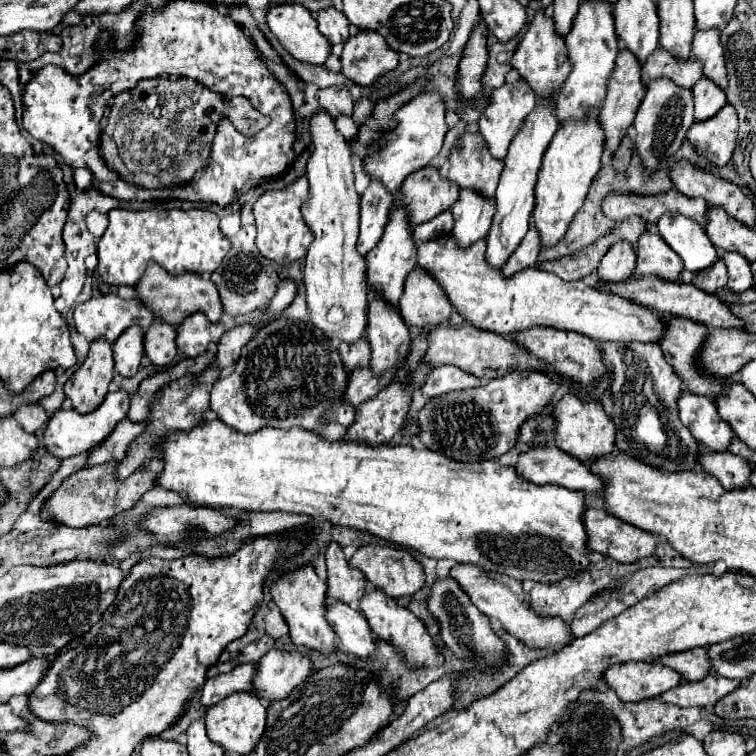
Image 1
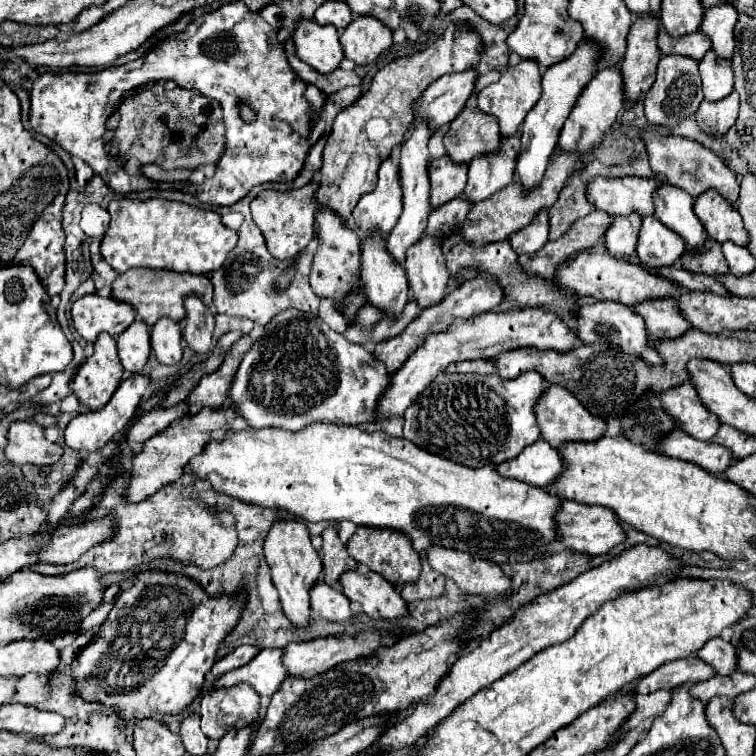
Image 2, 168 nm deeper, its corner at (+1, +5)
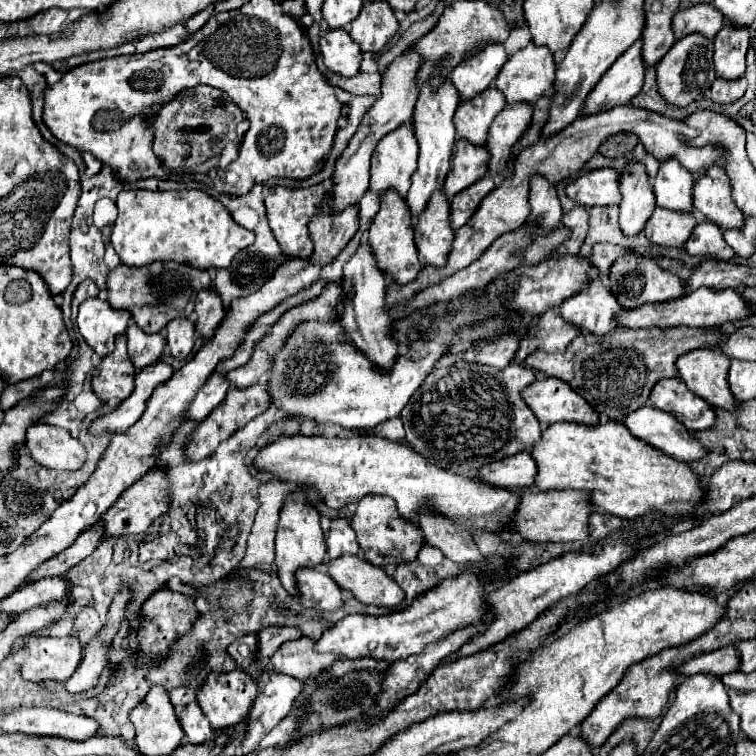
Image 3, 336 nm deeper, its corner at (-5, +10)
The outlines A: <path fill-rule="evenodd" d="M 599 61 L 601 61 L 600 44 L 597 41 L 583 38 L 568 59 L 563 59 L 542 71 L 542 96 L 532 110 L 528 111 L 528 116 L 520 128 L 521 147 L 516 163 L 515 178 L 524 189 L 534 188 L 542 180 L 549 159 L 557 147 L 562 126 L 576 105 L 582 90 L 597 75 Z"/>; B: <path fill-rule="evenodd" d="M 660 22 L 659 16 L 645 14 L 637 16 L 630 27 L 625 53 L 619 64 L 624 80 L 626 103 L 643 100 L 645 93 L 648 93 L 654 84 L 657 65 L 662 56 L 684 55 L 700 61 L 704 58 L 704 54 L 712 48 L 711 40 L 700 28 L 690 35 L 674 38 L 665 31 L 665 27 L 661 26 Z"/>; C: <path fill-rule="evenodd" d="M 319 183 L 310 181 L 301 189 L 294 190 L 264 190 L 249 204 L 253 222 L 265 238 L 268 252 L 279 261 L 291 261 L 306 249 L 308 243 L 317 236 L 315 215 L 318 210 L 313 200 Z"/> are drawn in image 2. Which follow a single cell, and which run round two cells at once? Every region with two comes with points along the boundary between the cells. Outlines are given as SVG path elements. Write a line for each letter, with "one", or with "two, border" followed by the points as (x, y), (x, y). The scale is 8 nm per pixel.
A: one
B: two, border (660, 25), (656, 41), (657, 47), (663, 55)
C: one

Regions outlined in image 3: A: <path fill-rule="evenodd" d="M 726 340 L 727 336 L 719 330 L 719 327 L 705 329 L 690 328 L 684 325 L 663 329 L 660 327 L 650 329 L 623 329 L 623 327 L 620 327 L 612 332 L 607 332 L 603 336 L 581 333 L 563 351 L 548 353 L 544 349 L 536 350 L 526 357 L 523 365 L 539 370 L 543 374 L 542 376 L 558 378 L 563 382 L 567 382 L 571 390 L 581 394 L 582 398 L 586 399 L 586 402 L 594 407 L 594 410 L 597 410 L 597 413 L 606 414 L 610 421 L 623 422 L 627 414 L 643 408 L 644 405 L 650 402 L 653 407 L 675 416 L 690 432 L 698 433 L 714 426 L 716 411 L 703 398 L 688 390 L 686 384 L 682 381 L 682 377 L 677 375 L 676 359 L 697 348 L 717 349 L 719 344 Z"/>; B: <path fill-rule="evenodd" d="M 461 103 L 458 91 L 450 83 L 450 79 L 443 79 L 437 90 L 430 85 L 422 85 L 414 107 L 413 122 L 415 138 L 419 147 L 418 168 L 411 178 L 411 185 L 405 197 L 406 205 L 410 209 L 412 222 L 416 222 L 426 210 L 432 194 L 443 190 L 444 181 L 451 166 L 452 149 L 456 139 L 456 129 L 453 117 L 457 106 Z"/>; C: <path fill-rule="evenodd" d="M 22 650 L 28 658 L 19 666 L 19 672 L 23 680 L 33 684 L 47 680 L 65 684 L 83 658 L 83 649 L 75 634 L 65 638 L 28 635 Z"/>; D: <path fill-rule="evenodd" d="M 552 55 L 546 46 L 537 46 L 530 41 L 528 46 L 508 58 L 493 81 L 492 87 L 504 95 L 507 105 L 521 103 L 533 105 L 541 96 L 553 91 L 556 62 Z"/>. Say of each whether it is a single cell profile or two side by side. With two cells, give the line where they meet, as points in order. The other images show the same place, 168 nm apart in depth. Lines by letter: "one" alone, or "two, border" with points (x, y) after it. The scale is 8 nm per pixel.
A: two, border (676, 375), (662, 378), (649, 393), (649, 401)
B: one
C: one
D: one

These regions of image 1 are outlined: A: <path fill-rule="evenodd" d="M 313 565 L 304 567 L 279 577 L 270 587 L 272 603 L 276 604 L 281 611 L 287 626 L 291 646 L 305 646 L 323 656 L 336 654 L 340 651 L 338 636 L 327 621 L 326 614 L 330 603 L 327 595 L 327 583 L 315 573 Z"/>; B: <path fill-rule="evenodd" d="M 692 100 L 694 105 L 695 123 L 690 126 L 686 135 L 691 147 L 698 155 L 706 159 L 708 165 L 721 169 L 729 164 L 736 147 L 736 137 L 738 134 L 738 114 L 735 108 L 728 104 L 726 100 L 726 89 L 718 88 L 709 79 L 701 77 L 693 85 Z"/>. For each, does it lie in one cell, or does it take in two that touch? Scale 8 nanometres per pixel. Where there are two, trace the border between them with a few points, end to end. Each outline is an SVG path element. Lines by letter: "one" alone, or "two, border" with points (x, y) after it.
A: one
B: two, border (727, 103), (708, 119), (695, 122)

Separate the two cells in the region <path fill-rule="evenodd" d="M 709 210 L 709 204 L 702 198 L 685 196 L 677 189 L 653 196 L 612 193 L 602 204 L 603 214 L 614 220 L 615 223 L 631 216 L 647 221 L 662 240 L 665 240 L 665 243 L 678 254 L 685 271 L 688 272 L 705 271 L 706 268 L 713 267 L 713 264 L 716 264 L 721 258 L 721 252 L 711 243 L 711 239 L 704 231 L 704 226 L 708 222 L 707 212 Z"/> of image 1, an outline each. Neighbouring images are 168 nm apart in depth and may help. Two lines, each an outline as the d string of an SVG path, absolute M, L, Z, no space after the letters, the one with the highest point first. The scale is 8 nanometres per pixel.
M677 189L653 196L612 193L602 204L603 214L615 223L635 216L647 221L651 227L655 227L661 216L674 214L687 216L704 227L709 210L709 204L702 198L685 196Z
M661 216L654 230L678 254L685 271L705 271L721 258L721 252L711 243L704 227L687 216Z

